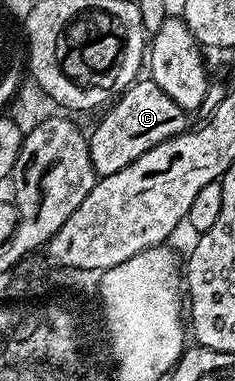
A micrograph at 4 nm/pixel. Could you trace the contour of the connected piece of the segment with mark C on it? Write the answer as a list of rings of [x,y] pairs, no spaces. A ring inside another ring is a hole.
[[[150,78],[137,79],[108,110],[100,125],[88,136],[88,157],[97,177],[118,174],[118,170],[130,166],[134,158],[142,158],[146,150],[177,136],[186,128],[186,113],[180,109],[178,102],[174,102],[174,98],[162,94],[160,87]]]

